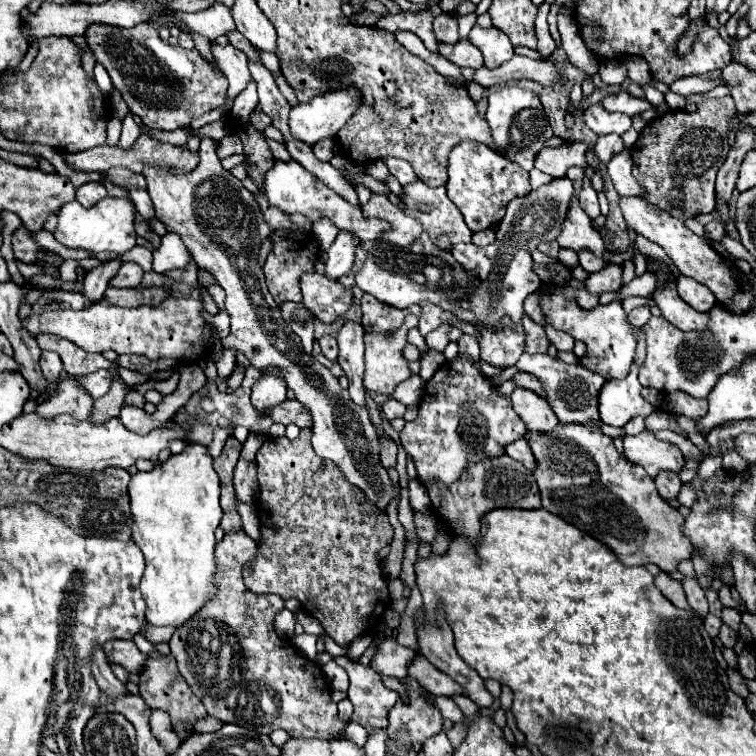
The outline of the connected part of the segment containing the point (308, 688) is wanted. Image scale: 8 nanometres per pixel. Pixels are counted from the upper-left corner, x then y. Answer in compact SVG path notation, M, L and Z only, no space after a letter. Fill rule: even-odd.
M230 531L216 545L216 575L214 583L218 593L206 603L184 627L178 627L168 641L170 651L178 657L180 675L186 679L194 695L202 701L208 715L218 717L224 723L234 723L256 731L260 735L270 735L274 729L284 729L290 737L318 737L318 739L340 739L346 729L344 721L338 717L336 703L330 699L330 691L324 687L320 677L312 677L312 661L294 653L292 647L284 649L284 639L274 631L274 617L284 609L280 595L256 595L248 591L242 583L242 567L256 555L256 541L244 531Z

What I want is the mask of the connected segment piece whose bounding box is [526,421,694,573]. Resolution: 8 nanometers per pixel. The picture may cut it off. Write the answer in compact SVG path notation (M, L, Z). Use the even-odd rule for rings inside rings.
M558 423L556 431L544 433L528 433L528 445L536 459L534 477L540 489L542 507L550 513L558 515L566 523L578 527L580 531L592 535L600 543L604 543L624 565L646 565L654 563L664 573L672 573L678 569L680 561L694 557L694 547L690 539L684 535L684 517L666 503L656 487L654 479L640 465L632 465L624 455L620 455L608 435L602 433L602 423Z

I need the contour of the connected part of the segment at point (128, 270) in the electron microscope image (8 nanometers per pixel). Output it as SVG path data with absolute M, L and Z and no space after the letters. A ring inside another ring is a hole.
M124 263L120 267L120 271L114 275L114 279L110 281L110 287L118 287L118 289L132 289L138 287L142 281L142 267L136 263Z

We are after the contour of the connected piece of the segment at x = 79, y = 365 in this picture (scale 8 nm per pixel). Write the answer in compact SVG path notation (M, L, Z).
M38 335L36 343L42 351L54 351L60 355L64 369L68 375L78 377L78 375L90 375L98 369L110 369L112 363L106 361L98 353L86 353L68 339L56 337L56 335Z

